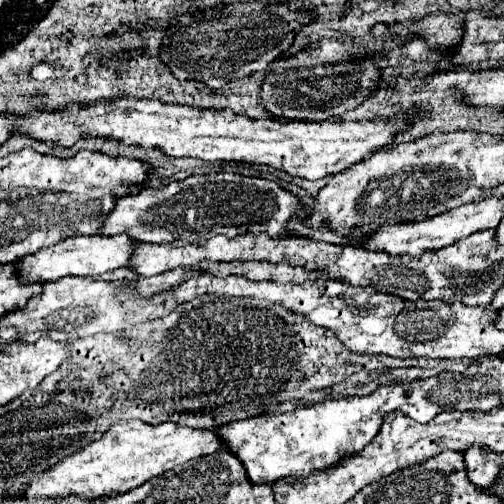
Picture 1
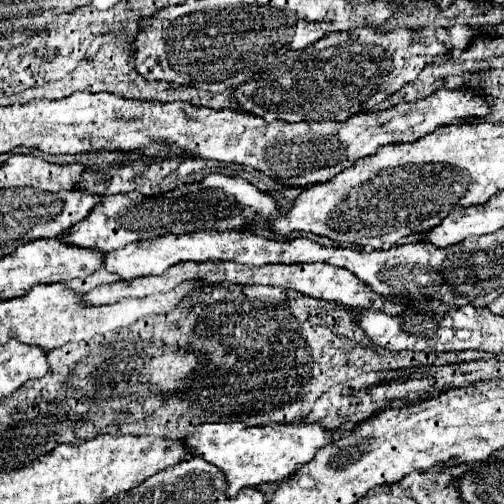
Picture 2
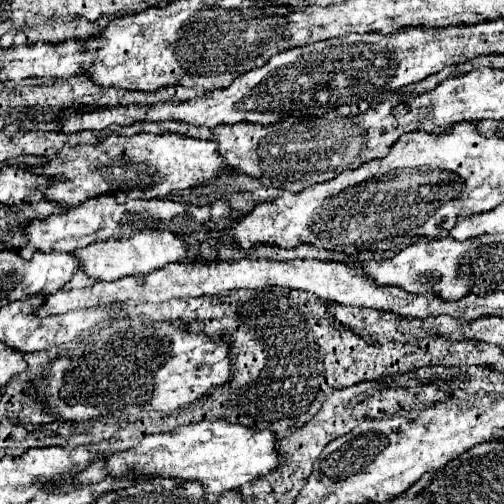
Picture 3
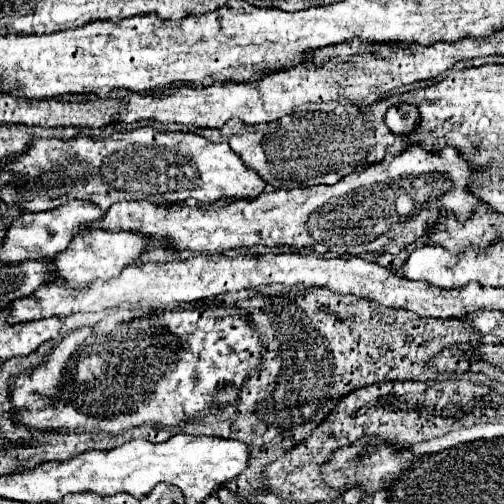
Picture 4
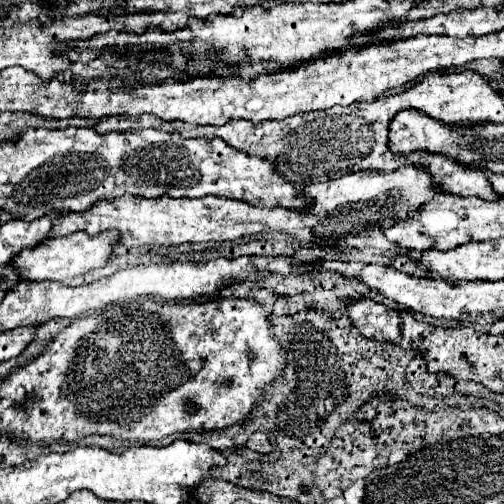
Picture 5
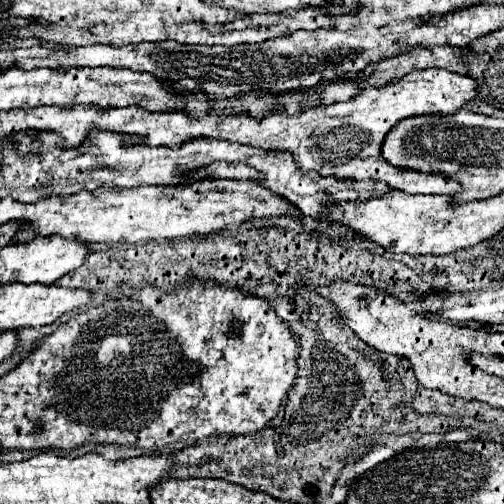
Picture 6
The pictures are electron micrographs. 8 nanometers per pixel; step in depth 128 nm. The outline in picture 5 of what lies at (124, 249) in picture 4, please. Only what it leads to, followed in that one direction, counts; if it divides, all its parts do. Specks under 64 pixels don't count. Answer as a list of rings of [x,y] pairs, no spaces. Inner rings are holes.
[[[110,230],[102,232],[100,236],[88,236],[86,232],[74,232],[72,236],[66,238],[52,238],[48,240],[48,246],[44,248],[32,248],[28,252],[22,252],[16,256],[16,268],[24,272],[24,280],[52,280],[52,282],[64,282],[68,278],[84,276],[90,270],[106,266],[106,262],[112,258],[114,248],[120,244],[120,232]]]

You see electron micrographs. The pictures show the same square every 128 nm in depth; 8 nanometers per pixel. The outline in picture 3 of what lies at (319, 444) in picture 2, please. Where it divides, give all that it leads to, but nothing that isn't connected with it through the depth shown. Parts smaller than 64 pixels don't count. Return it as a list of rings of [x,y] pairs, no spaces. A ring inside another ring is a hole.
[[[226,420],[198,422],[180,426],[174,432],[146,436],[136,448],[116,452],[106,462],[96,462],[78,476],[80,484],[100,482],[108,474],[126,474],[136,470],[138,478],[172,476],[182,480],[202,480],[206,486],[206,500],[214,502],[222,492],[240,488],[260,476],[270,474],[286,464],[286,454],[280,454],[276,444],[276,434],[272,430],[256,430],[240,424],[230,424]]]

